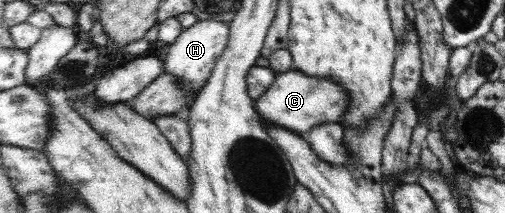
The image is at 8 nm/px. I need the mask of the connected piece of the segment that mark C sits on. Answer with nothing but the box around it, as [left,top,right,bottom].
[254,69,351,136]

